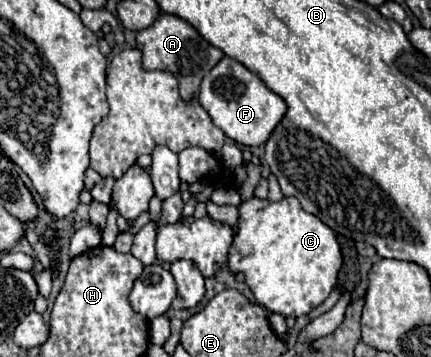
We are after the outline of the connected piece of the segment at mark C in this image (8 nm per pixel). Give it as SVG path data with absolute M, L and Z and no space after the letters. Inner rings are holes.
M249 198L239 206L237 236L229 250L229 270L243 272L255 300L269 312L297 318L325 302L337 286L343 256L335 232L317 216L305 212L297 198L279 202Z

